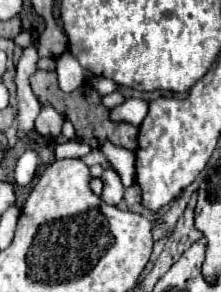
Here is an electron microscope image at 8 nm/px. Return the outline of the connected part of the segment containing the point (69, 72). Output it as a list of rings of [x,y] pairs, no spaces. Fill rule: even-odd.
[[[64,53],[56,61],[56,73],[58,73],[58,83],[64,93],[72,93],[84,83],[84,69],[78,63],[78,59],[72,53]]]

